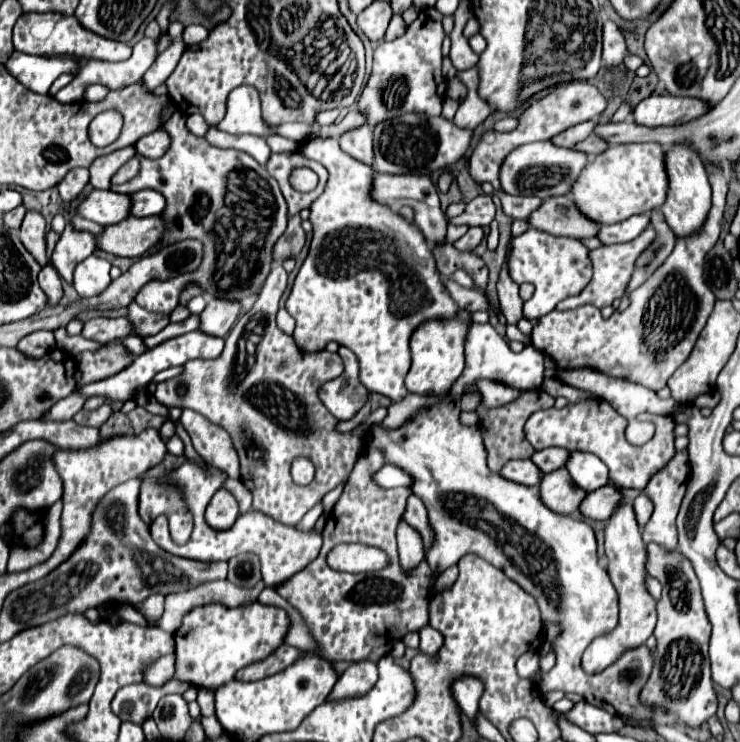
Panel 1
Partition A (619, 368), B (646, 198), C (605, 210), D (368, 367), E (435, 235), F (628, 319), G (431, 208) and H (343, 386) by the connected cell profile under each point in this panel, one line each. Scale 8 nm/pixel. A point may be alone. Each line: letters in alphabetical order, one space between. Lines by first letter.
A F
B C
D
E G
H

